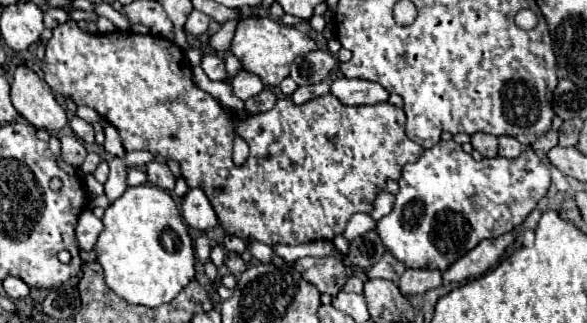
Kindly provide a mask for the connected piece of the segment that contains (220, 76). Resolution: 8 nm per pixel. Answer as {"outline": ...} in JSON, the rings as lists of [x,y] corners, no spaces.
{"outline":[[[215,53],[205,55],[203,61],[201,61],[201,67],[203,67],[203,71],[207,73],[207,77],[211,81],[225,81],[225,79],[229,79],[227,71],[225,71],[225,59],[221,55],[215,55]]]}

